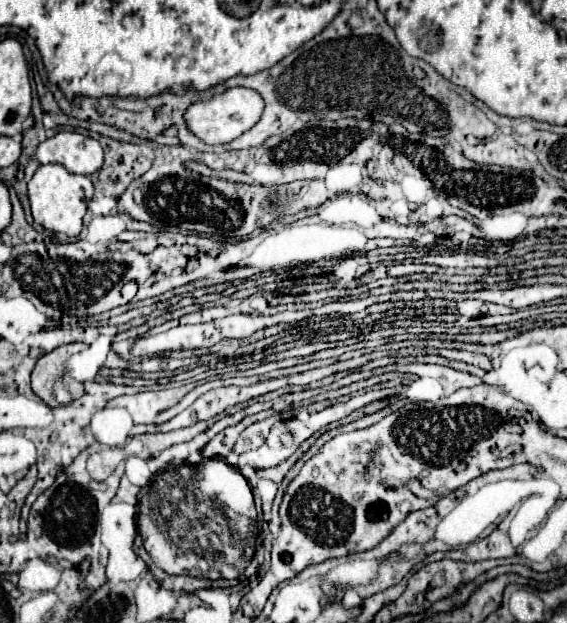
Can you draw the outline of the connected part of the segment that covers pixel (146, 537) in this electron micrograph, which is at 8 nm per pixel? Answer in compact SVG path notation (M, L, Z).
M221 459L157 473L139 501L137 525L149 557L159 569L169 573L161 581L165 589L193 593L197 589L221 587L221 581L211 579L235 579L243 571L248 579L257 572L253 555L259 527L253 491L245 477Z

